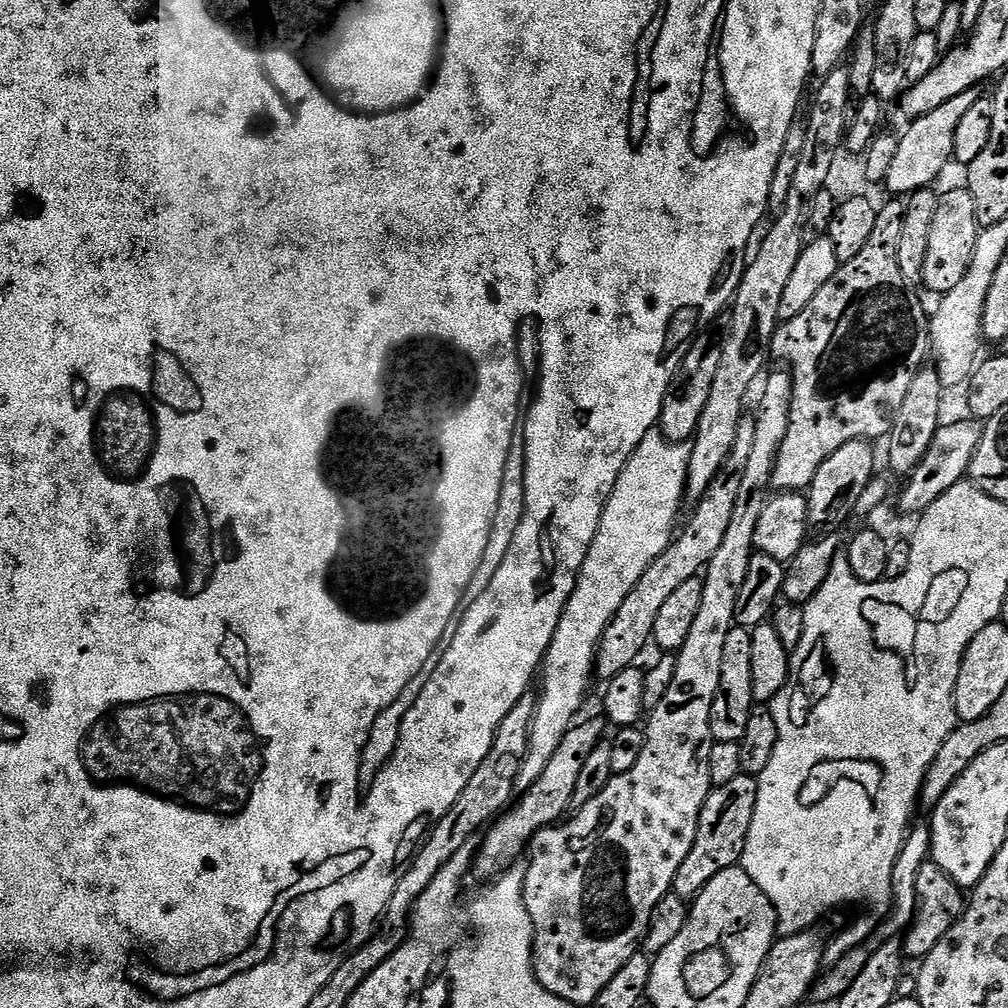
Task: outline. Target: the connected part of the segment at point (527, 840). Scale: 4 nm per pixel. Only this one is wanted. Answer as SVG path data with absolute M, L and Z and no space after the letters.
M600 719L601 721L583 720L573 723L568 733L562 738L562 742L558 742L558 750L554 750L554 758L550 758L546 770L542 770L540 777L529 788L523 789L524 797L520 801L517 799L511 807L500 812L491 821L487 829L488 837L485 838L476 860L474 856L474 872L476 868L477 878L484 880L480 882L491 882L496 877L504 875L519 861L516 859L523 852L529 851L532 839L541 830L553 827L565 815L563 812L572 808L572 795L574 786L578 786L578 774L582 774L582 766L586 758L594 754L594 746L598 746L606 736L604 732L606 724L603 719Z

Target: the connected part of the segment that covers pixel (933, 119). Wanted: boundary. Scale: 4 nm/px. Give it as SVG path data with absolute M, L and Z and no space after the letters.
M975 91L963 92L950 102L942 102L938 110L930 110L930 114L917 116L911 121L912 124L900 136L900 145L898 154L894 157L894 163L890 165L890 171L886 174L883 187L889 188L889 193L897 197L904 198L909 194L922 190L923 188L932 188L935 180L944 172L944 167L954 160L954 130L958 130L958 122L962 122L962 117L966 115L966 110L974 106L978 99Z

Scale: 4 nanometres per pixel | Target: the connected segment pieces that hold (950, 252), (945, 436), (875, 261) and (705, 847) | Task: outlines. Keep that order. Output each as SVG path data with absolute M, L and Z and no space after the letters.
M967 187L952 188L943 193L938 202L938 210L934 210L934 223L930 226L930 243L926 246L926 266L924 267L923 287L928 287L935 294L943 294L954 290L958 282L962 282L966 270L970 270L970 258L974 258L974 246L981 227L974 218L974 198L968 193Z
M963 418L957 424L945 423L934 434L934 442L930 442L930 450L922 458L922 462L907 477L904 489L900 492L900 508L904 512L923 514L938 497L946 494L950 486L961 483L968 475L968 467L978 450L978 442L982 431L975 419Z
M888 198L883 205L882 203L876 210L876 221L874 222L874 230L870 234L870 238L866 242L860 253L854 254L854 258L843 261L840 267L836 269L834 278L830 278L830 282L826 282L826 286L822 286L822 290L818 290L818 294L814 294L814 299L810 301L810 306L806 306L806 310L802 310L802 314L798 314L794 318L783 321L780 327L776 329L774 338L772 339L771 355L776 356L780 360L785 360L787 367L792 374L792 401L790 402L790 430L786 430L786 438L782 438L782 450L778 450L778 458L774 466L774 474L772 475L772 488L780 492L799 492L803 493L812 484L814 474L818 474L818 466L822 466L822 462L826 462L826 458L830 458L830 454L834 454L834 450L846 446L846 442L854 442L855 440L866 440L876 442L876 439L887 437L892 431L892 423L898 414L898 410L902 407L902 402L906 398L906 390L910 390L910 382L914 382L916 373L925 367L926 361L930 356L930 316L926 311L924 313L924 304L915 296L913 289L906 282L906 278L902 278L902 270L898 270L898 245L902 238L902 218L906 214L906 203L900 198Z
M742 774L726 782L726 786L713 787L698 818L698 834L694 838L694 846L690 846L686 862L682 862L682 866L678 866L678 874L674 874L672 891L677 892L683 900L695 900L699 892L706 890L706 882L710 882L714 874L722 874L722 870L737 867L743 861L750 822L754 822L759 785L757 777Z

